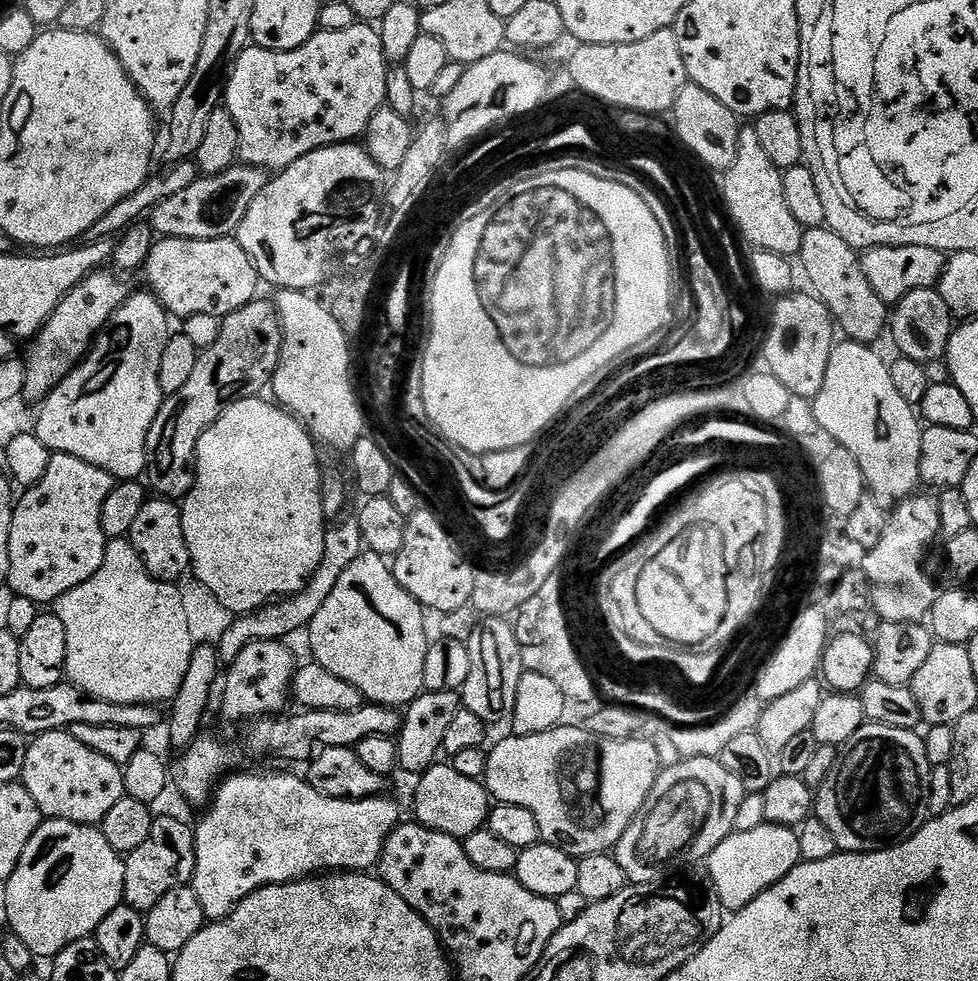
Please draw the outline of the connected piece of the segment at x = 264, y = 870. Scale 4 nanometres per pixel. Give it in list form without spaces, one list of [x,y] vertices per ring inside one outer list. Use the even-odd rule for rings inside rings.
[[[236,772],[225,775],[216,785],[215,793],[207,805],[204,817],[197,824],[194,824],[194,835],[196,838],[196,861],[190,886],[194,894],[198,894],[198,902],[202,902],[202,910],[209,921],[222,920],[230,915],[233,908],[240,901],[245,900],[251,892],[257,892],[265,888],[267,884],[289,884],[292,880],[302,880],[311,877],[313,874],[324,874],[329,870],[343,870],[345,872],[363,873],[365,870],[372,870],[379,865],[380,854],[384,849],[386,838],[392,833],[402,820],[400,808],[392,800],[387,800],[387,795],[368,796],[365,800],[343,800],[342,798],[330,798],[326,794],[318,794],[314,786],[310,786],[307,779],[291,776],[288,772]]]

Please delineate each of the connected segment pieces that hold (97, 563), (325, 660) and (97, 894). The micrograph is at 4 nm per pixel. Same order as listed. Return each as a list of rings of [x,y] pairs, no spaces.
[[[55,453],[50,458],[50,466],[46,466],[46,474],[42,474],[42,478],[37,484],[33,484],[31,488],[23,493],[24,497],[15,501],[12,510],[12,521],[10,522],[10,542],[8,549],[10,550],[10,570],[8,571],[7,591],[12,596],[21,596],[22,598],[30,598],[30,602],[34,602],[38,606],[51,605],[59,596],[69,592],[74,586],[78,586],[82,582],[86,582],[94,575],[102,566],[102,558],[106,547],[106,537],[102,530],[102,522],[100,521],[100,511],[102,510],[102,502],[106,502],[106,498],[110,494],[110,490],[115,488],[118,481],[116,477],[111,476],[106,470],[102,470],[98,466],[90,466],[86,462],[82,462],[82,458],[74,458],[70,454]]]
[[[361,551],[357,560],[346,566],[338,578],[338,584],[330,590],[330,596],[322,602],[322,608],[307,626],[308,644],[312,647],[311,659],[330,670],[330,674],[338,674],[338,678],[354,685],[365,701],[407,706],[425,691],[424,667],[430,643],[424,629],[425,619],[425,609],[406,590],[402,590],[389,561],[377,552]]]
[[[45,819],[40,829],[26,842],[22,858],[14,874],[3,885],[4,908],[8,911],[11,935],[17,936],[33,957],[56,957],[70,942],[87,940],[95,933],[98,922],[110,914],[124,899],[124,860],[106,842],[103,831],[90,824],[75,824],[69,820]]]

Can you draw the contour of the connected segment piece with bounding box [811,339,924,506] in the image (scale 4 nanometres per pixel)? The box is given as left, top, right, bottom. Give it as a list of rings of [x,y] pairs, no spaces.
[[[845,339],[844,344],[837,343],[830,354],[830,362],[826,366],[826,382],[822,382],[822,390],[818,390],[818,394],[811,401],[814,416],[820,423],[821,429],[825,433],[827,431],[833,436],[835,443],[844,447],[857,459],[858,466],[861,467],[861,472],[864,475],[864,483],[867,491],[871,493],[875,499],[883,502],[885,505],[892,506],[901,500],[907,499],[917,491],[916,487],[921,487],[922,481],[920,479],[920,455],[922,454],[922,438],[924,437],[922,431],[922,420],[918,415],[917,409],[910,403],[906,402],[906,398],[902,398],[902,394],[898,394],[898,390],[894,387],[894,382],[890,378],[890,370],[886,360],[883,360],[875,351],[875,347],[859,344],[856,340]]]

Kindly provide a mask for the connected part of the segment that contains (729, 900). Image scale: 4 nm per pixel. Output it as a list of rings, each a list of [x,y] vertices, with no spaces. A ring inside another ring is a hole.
[[[765,823],[758,830],[733,832],[708,856],[706,861],[707,879],[712,881],[712,889],[718,894],[722,906],[729,913],[735,914],[745,908],[758,894],[774,886],[790,870],[801,863],[796,832],[783,828],[780,824]]]

